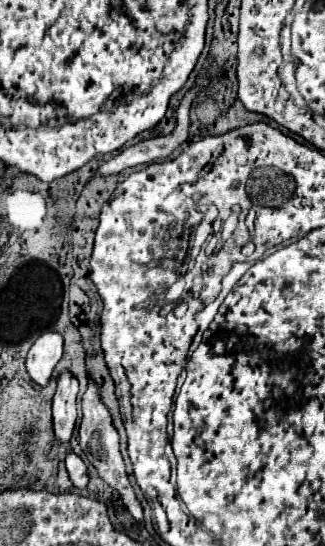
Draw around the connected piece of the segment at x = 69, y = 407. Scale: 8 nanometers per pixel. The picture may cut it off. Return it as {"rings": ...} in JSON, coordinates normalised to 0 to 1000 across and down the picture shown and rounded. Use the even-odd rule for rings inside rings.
{"rings":[[[197,681],[178,692],[178,711],[160,736],[160,762],[166,762],[166,799],[185,813],[203,813],[222,799],[234,777],[234,722],[240,722],[240,696]]]}

